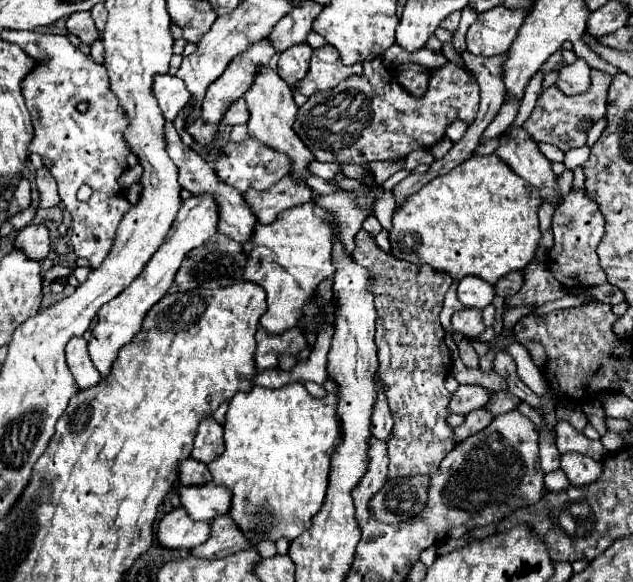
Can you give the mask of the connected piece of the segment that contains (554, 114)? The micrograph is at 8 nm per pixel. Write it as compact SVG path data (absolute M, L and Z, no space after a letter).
M593 69L591 77L591 86L583 95L567 97L567 95L561 95L561 91L557 91L557 89L543 91L543 95L537 99L537 105L535 105L531 117L523 125L523 129L531 135L531 139L535 143L551 143L551 145L557 145L561 151L569 151L569 149L585 145L587 133L581 131L581 123L585 123L585 121L595 123L605 117L607 93L613 80L612 76Z

